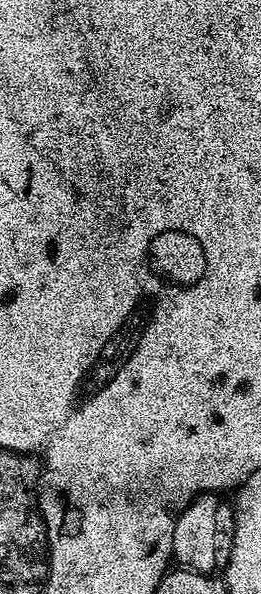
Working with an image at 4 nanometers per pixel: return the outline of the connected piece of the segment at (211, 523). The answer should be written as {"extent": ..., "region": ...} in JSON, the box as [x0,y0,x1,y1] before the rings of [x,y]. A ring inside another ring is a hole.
{"extent":[173,493,235,575],"region":[[[221,493],[196,495],[187,505],[187,509],[183,509],[183,513],[175,521],[173,559],[178,568],[198,571],[200,575],[220,572],[231,557],[231,545],[234,537],[235,521],[233,520],[232,502]],[[201,558],[209,559],[209,563],[204,563]]]}

